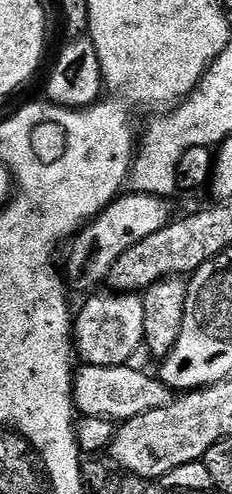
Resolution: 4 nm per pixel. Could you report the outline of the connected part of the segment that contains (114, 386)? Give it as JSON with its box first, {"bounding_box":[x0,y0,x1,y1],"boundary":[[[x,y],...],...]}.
{"bounding_box":[73,365,175,423],"boundary":[[[83,365],[75,373],[73,396],[76,410],[87,417],[104,417],[122,423],[147,411],[164,409],[175,399],[174,390],[156,376],[145,371],[133,371],[131,366],[97,367]]]}

